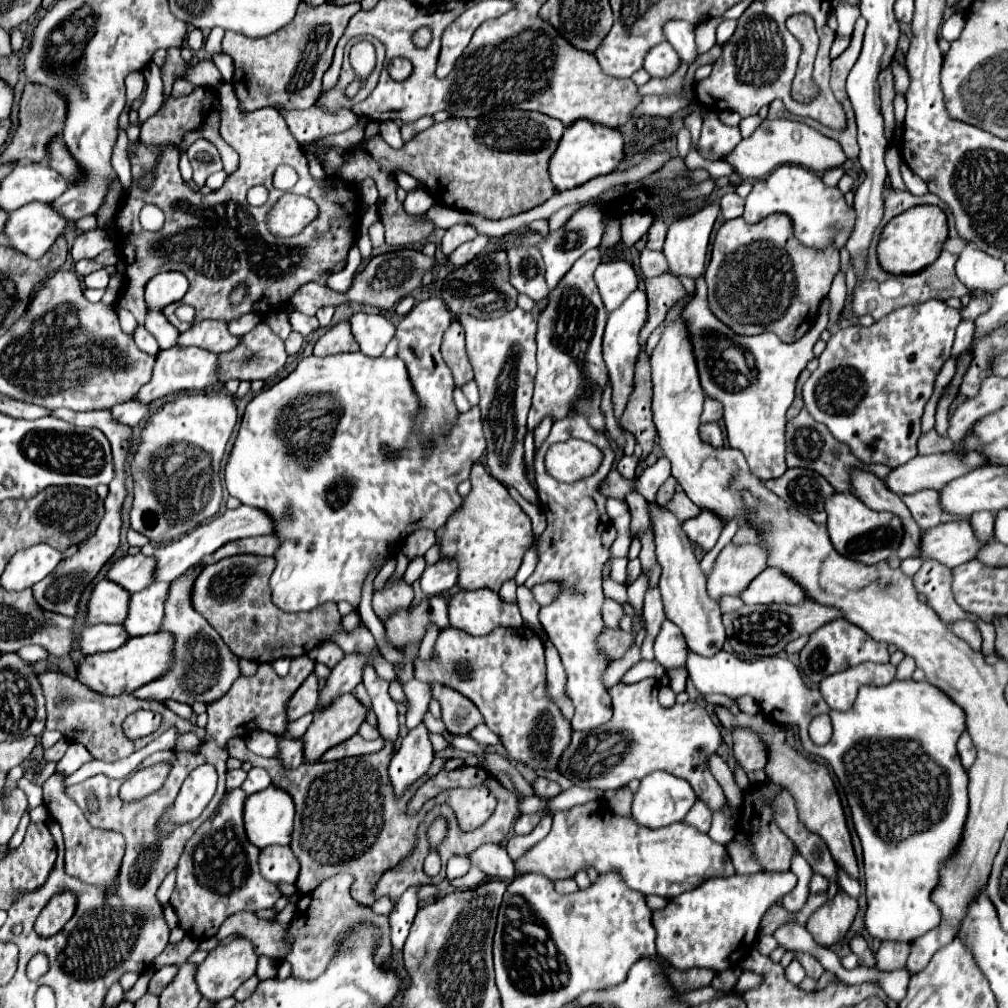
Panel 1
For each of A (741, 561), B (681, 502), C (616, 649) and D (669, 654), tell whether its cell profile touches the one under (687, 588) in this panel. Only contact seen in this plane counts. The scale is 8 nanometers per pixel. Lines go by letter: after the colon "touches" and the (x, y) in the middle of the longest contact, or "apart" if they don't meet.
A: touches (707, 593)
B: touches (673, 513)
C: apart
D: touches (680, 630)

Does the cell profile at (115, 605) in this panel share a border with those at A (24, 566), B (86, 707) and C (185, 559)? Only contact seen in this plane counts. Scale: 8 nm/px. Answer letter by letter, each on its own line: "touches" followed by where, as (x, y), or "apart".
A: apart
B: apart
C: apart

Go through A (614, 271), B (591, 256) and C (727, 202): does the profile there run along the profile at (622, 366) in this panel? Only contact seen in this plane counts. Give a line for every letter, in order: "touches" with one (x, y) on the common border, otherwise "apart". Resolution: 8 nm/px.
A: touches (623, 300)
B: touches (602, 351)
C: apart

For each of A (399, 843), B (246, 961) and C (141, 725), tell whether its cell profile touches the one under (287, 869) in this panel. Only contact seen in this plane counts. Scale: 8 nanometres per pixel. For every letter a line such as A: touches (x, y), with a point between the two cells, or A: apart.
A: touches (298, 862)
B: apart
C: apart

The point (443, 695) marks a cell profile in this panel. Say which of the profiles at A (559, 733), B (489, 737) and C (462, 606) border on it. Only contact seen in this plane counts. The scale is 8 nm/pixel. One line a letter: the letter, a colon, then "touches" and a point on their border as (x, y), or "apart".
A: touches (464, 696)
B: touches (474, 728)
C: apart

